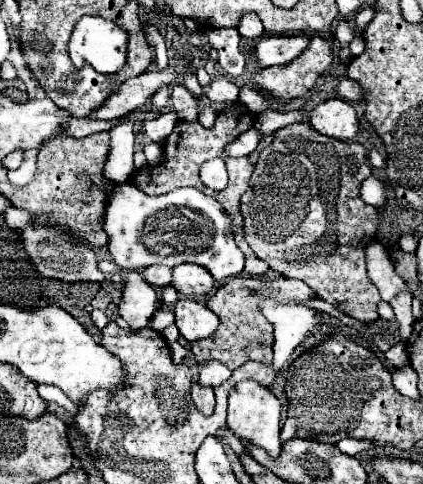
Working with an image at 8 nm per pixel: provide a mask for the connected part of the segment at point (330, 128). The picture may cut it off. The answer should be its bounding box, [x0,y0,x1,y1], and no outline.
[309,98,359,140]

